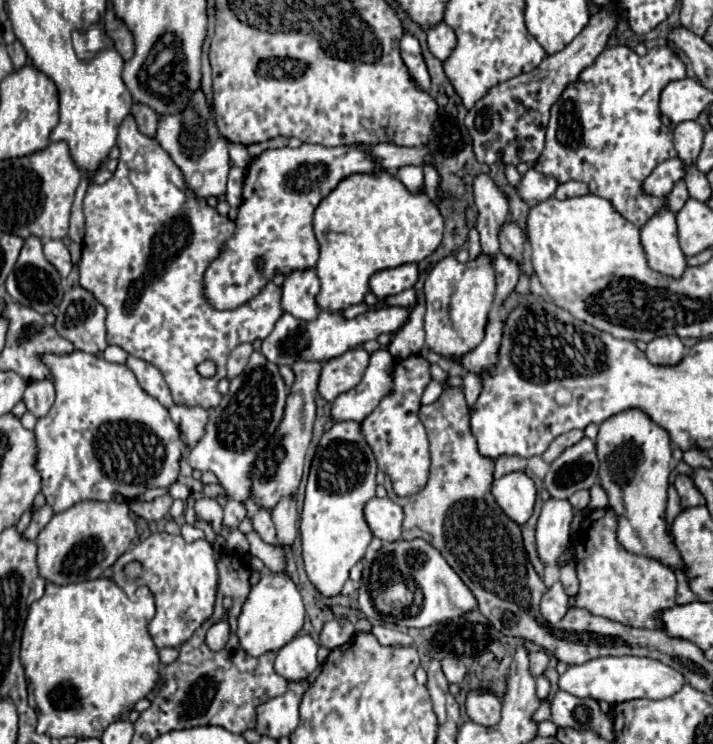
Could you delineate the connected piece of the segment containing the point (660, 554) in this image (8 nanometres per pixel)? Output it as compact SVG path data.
M620 412L600 424L596 436L596 454L600 460L600 486L608 496L608 508L612 508L618 518L616 540L632 554L660 560L672 570L684 570L682 556L668 536L664 516L672 464L668 432L656 426L644 412Z

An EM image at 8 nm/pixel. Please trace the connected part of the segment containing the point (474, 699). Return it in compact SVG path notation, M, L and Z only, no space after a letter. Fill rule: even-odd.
M474 688L466 696L466 714L476 724L496 726L500 720L500 698L488 696L488 690Z

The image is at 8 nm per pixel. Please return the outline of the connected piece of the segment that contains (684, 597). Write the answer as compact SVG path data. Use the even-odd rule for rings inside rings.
M676 570L676 580L678 580L678 598L676 598L676 602L678 604L692 602L694 600L694 594L688 588L688 580L686 580L686 574L682 570Z

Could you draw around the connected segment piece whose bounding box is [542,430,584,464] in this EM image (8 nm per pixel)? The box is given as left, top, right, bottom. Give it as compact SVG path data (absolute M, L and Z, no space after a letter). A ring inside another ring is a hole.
M570 430L570 432L566 432L566 434L560 434L560 436L546 448L546 452L542 454L542 458L550 464L550 462L554 462L566 448L574 446L574 444L580 442L582 438L584 438L584 430Z

